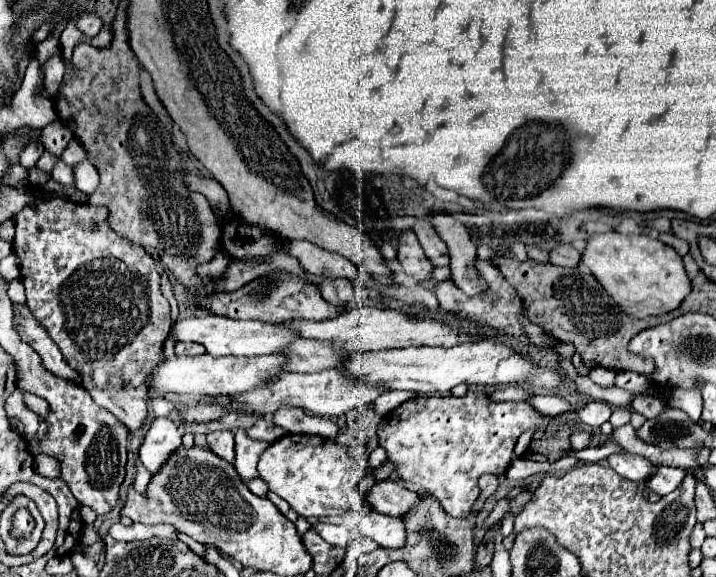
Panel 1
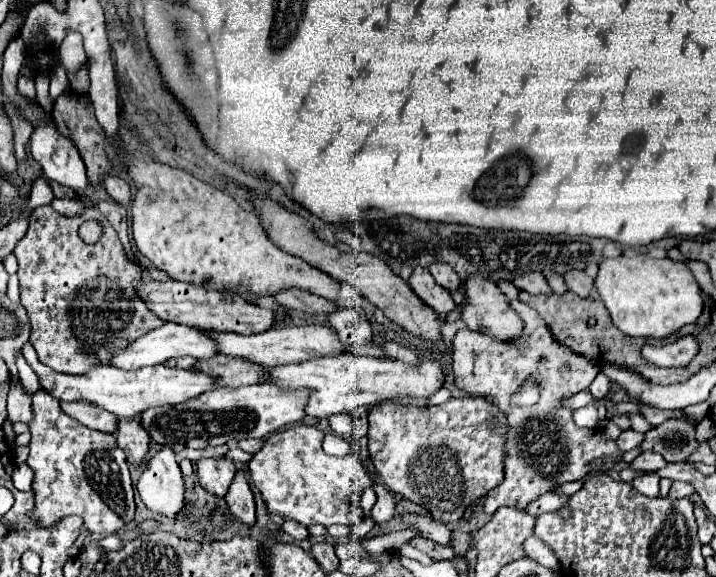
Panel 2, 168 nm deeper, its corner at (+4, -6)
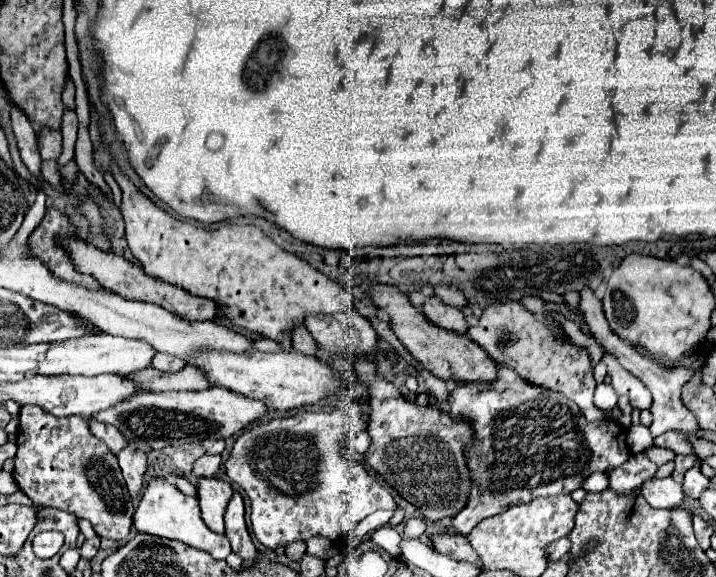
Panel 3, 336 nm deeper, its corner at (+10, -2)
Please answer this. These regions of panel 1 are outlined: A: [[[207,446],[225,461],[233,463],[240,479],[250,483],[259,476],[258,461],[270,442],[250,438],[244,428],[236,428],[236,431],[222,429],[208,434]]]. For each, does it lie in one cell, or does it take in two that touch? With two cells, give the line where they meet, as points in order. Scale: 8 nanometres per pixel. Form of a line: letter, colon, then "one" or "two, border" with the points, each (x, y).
A: two, border (233, 431), (234, 447), (233, 463)

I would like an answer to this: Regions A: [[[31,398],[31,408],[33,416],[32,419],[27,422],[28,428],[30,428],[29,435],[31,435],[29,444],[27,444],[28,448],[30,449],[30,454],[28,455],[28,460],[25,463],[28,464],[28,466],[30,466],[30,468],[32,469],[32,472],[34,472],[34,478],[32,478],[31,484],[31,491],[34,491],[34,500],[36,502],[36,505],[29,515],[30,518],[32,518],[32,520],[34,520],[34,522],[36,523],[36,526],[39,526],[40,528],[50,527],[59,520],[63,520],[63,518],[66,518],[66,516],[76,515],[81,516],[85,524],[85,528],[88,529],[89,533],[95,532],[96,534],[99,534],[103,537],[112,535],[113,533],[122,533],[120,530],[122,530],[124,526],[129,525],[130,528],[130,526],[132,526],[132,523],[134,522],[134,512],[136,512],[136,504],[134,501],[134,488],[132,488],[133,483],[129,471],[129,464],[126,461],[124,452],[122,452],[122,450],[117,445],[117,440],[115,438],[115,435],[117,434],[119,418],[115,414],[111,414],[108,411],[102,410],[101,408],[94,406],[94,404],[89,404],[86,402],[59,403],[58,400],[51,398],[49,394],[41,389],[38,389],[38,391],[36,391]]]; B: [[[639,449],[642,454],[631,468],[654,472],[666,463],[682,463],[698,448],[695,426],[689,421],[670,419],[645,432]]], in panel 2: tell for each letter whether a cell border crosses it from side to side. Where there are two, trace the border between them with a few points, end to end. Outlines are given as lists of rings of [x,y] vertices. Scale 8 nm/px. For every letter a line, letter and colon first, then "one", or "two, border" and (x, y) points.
A: two, border (59, 403), (59, 406), (68, 415), (84, 425), (114, 435)
B: two, border (642, 451), (656, 451), (667, 462)

